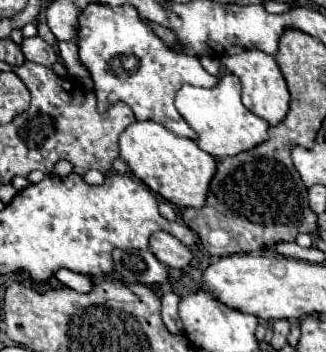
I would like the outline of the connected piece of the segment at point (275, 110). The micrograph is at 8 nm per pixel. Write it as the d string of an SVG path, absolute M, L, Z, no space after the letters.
M250 49L240 55L224 55L220 63L226 67L228 73L236 75L242 83L242 103L248 111L254 115L266 119L270 125L278 125L286 113L288 113L288 103L290 103L290 93L286 87L286 81L274 61L272 55L266 55L264 51Z

